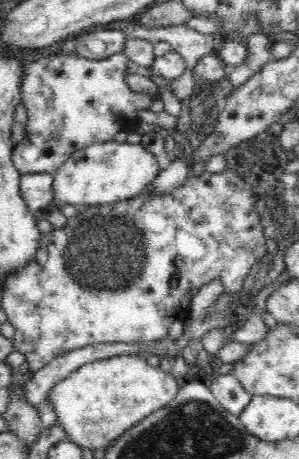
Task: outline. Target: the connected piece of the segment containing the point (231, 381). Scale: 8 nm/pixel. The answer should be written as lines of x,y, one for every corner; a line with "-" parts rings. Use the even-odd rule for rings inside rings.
215,374
209,387
221,406
238,418
252,398
251,394
241,384
241,381
233,374

